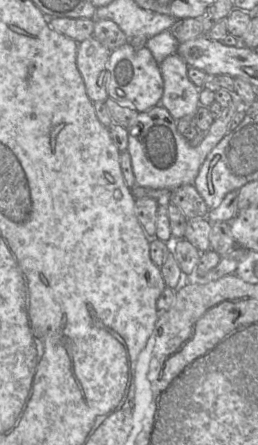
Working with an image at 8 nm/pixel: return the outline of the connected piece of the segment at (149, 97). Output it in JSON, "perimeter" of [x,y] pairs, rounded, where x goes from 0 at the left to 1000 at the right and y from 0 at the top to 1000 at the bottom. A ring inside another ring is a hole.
{"perimeter":[[[500,94],[426,117],[419,130],[419,218],[531,252],[570,249],[620,234],[632,178],[620,148],[566,106],[523,110]]]}

